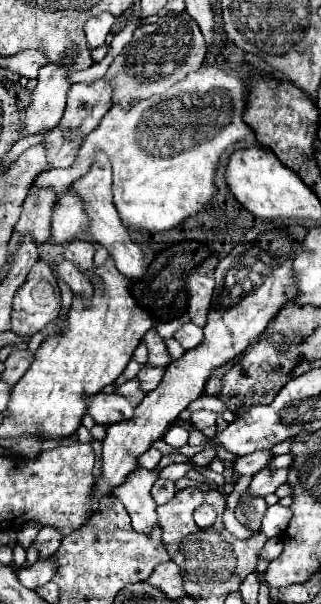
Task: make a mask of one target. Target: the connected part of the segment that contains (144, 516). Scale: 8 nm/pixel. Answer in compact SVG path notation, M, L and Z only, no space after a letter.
M206 448L192 458L175 453L163 456L155 470L146 470L146 468L138 466L132 474L128 474L126 482L116 486L112 492L126 506L126 510L128 510L128 514L132 518L134 530L142 532L142 534L148 534L158 524L156 502L150 496L150 488L152 488L154 480L158 478L160 471L164 467L172 463L183 462L193 462L197 466L208 466L215 457L216 451L213 448L211 448L211 456L206 456Z

